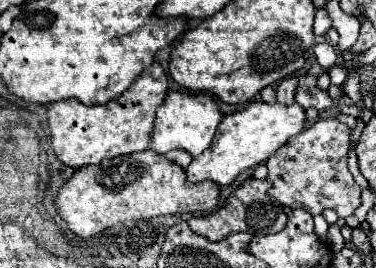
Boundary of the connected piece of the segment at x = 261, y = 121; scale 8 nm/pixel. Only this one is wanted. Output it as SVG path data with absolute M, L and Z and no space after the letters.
M265 101L249 103L247 107L223 117L211 147L203 151L203 155L195 157L191 165L185 169L187 179L191 183L209 179L221 187L231 185L239 173L265 163L279 147L283 147L289 141L289 137L301 133L305 129L305 119L305 109L299 103L293 103L289 107Z

